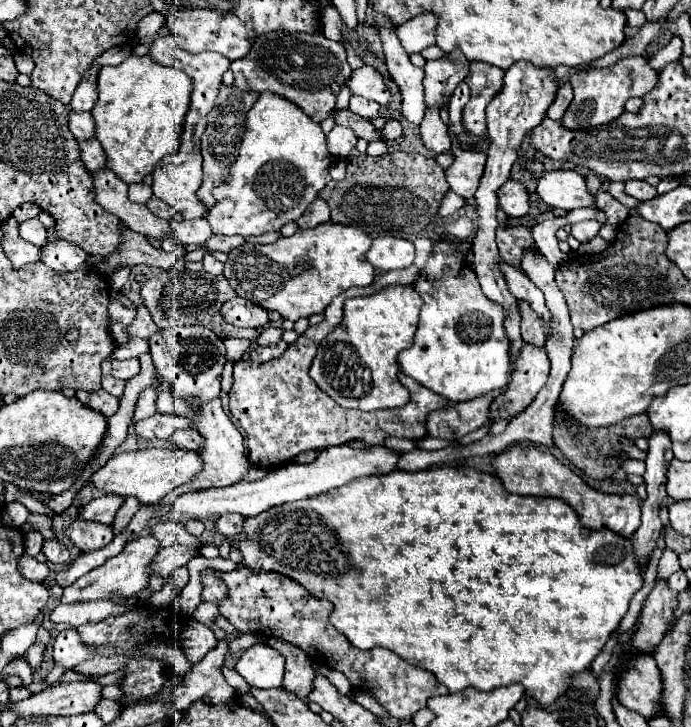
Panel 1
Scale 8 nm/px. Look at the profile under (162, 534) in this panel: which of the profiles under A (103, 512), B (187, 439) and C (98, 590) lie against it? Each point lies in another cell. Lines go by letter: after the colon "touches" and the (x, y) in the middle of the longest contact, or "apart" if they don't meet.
A: apart
B: apart
C: touches (155, 538)

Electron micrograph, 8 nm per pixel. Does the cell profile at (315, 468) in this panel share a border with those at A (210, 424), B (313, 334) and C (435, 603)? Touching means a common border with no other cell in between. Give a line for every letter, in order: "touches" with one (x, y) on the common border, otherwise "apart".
A: touches (221, 486)
B: touches (333, 445)
C: touches (322, 493)

